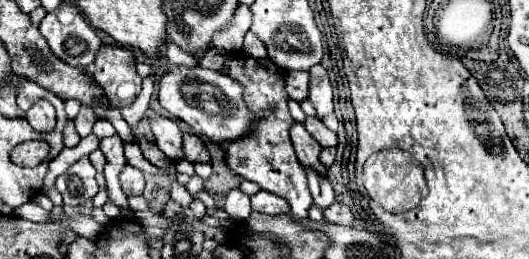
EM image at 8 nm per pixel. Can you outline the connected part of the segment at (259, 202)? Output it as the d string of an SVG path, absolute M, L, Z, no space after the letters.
M259 191L259 193L251 195L251 209L253 209L253 211L271 213L271 215L289 213L289 205L287 205L287 201L275 197L273 193L267 193L267 191Z

